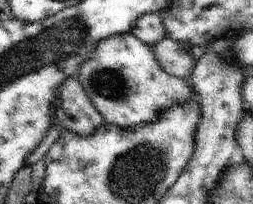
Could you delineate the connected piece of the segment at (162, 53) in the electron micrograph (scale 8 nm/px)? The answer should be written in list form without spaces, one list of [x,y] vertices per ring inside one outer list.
[[[166,37],[161,42],[149,46],[149,48],[153,50],[159,66],[167,74],[171,74],[175,78],[188,80],[192,76],[193,66],[196,66],[196,60],[182,44]]]

